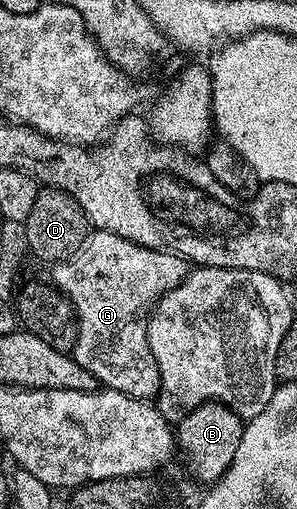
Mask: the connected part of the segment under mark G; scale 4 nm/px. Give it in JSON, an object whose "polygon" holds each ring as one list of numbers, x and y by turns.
{"polygon":[[94,229,87,234,82,243,82,250,65,263,53,264,52,271,53,286,63,295,67,295,75,313,78,314,78,340,72,352,74,360,84,365,88,373,97,377,103,388,119,391,133,399,153,400,162,386,160,369,156,365,156,357,152,355,146,336,146,318,158,300,186,280,187,260,172,251,141,247,116,233]]}

